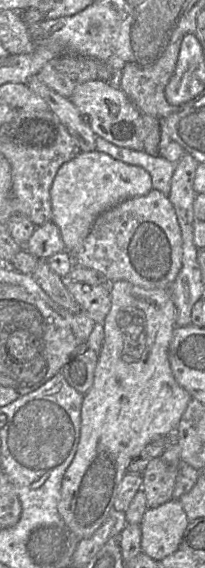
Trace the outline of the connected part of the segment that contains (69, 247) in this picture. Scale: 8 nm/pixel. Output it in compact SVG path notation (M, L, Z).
M80 151L56 173L50 189L51 221L58 227L65 250L71 256L78 252L96 218L121 201L152 190L149 173L140 166L116 160L100 151Z

